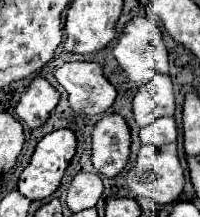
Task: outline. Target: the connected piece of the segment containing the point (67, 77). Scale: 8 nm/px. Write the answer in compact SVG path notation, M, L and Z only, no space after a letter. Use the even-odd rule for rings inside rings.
M92 61L64 63L56 69L56 81L66 89L70 107L84 115L106 113L116 99L116 89L104 77L102 67Z

